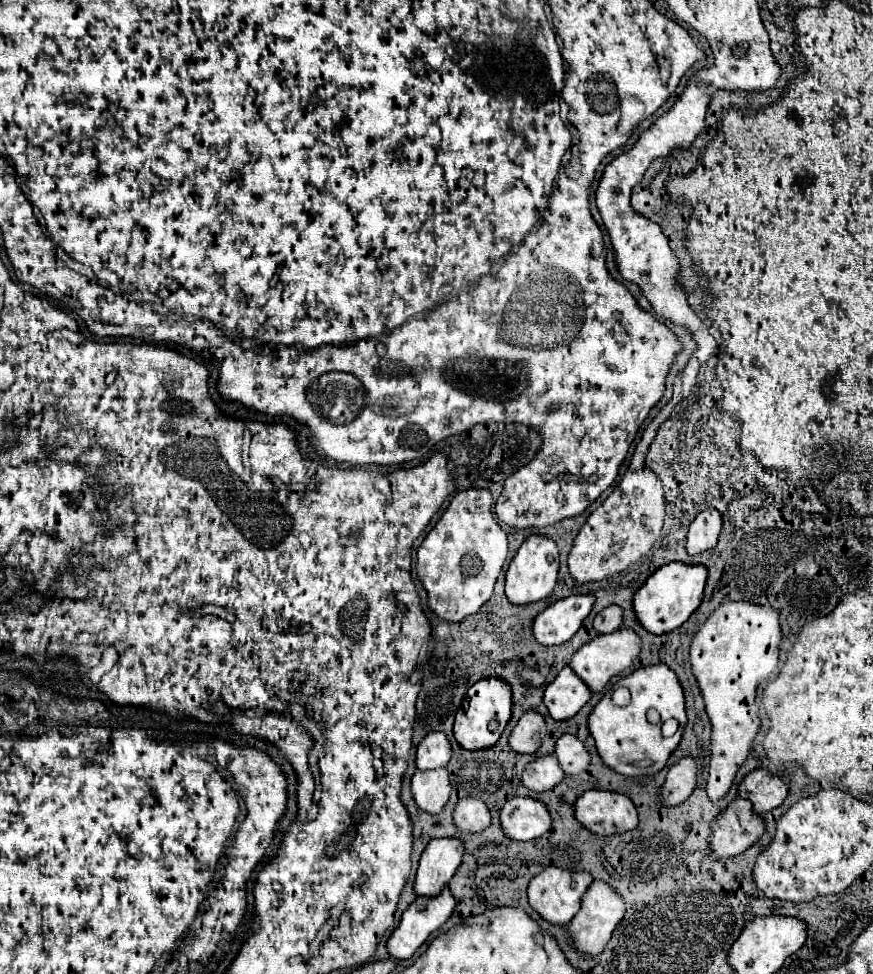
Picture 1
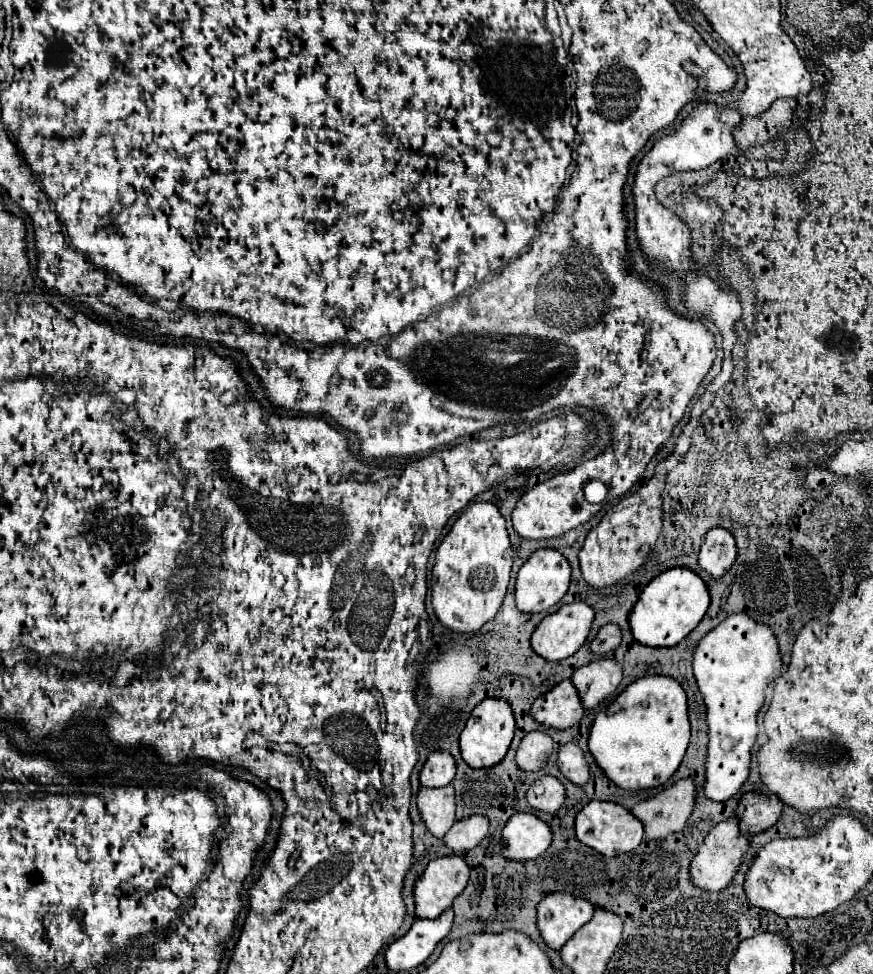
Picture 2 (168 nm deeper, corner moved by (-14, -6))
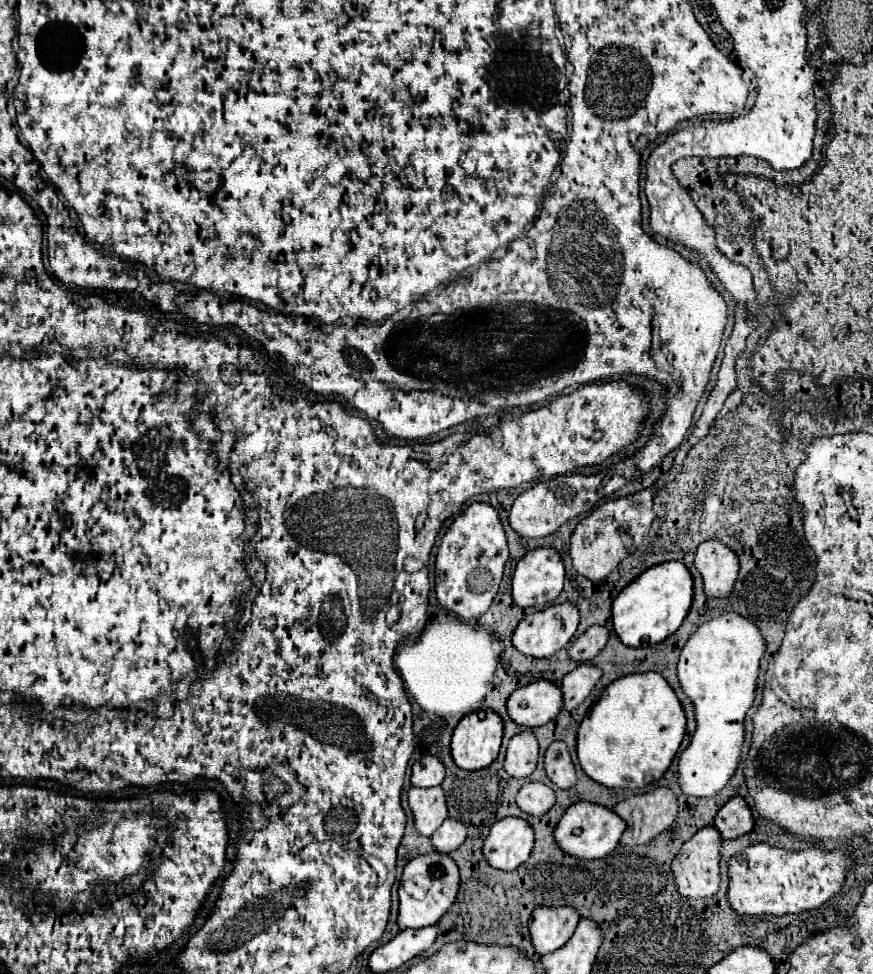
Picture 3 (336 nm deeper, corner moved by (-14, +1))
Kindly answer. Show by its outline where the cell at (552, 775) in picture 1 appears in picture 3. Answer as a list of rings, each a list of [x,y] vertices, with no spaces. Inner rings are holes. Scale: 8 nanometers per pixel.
[[[528,782],[520,788],[516,802],[524,812],[528,812],[532,816],[542,816],[554,806],[556,794],[550,786],[542,784],[542,782]]]

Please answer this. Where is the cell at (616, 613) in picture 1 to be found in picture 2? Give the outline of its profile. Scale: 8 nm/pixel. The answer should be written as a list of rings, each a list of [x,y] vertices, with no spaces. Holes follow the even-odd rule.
[[[610,623],[610,625],[604,625],[596,633],[596,637],[590,643],[590,651],[596,655],[606,655],[606,653],[614,651],[620,645],[620,641],[622,641],[622,633],[620,633],[618,625]]]

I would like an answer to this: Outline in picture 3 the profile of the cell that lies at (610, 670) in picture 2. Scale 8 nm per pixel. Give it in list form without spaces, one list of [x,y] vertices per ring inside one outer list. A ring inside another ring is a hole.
[[[580,664],[572,672],[568,672],[562,678],[564,708],[566,710],[578,708],[588,698],[588,694],[592,692],[592,688],[598,684],[600,678],[602,678],[602,670],[592,664]]]

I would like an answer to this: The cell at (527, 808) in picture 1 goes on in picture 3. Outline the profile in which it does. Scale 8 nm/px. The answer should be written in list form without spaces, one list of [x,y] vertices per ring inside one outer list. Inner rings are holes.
[[[508,816],[490,828],[482,852],[494,868],[510,872],[528,860],[534,840],[534,828],[526,820]]]

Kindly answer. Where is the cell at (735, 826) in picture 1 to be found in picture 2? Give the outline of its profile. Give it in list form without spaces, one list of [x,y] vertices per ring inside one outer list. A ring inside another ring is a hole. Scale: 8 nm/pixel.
[[[730,817],[726,821],[720,821],[718,825],[712,827],[712,831],[706,835],[704,843],[698,847],[698,853],[694,855],[690,863],[690,879],[694,887],[700,887],[704,891],[722,891],[730,885],[734,873],[738,871],[738,865],[748,851],[748,837],[740,835],[738,829],[738,819]]]

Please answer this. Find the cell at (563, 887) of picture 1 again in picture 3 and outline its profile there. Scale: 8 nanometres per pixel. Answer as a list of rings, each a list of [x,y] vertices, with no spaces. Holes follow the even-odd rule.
[[[540,906],[532,912],[530,936],[540,956],[562,948],[578,926],[580,914],[574,906]]]

